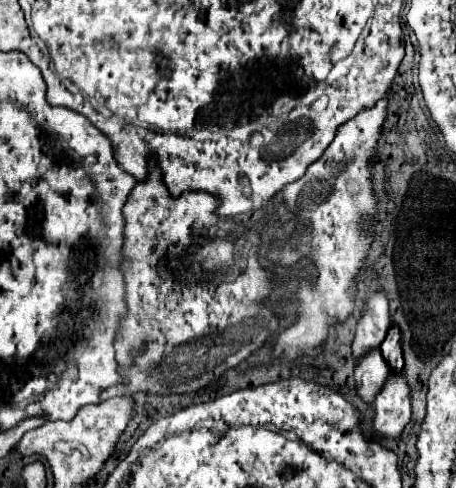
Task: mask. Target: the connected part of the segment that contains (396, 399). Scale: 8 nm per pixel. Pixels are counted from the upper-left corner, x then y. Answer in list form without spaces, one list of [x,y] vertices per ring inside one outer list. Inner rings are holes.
[[[389,373],[375,397],[375,433],[397,437],[411,419],[409,383],[403,373]]]

